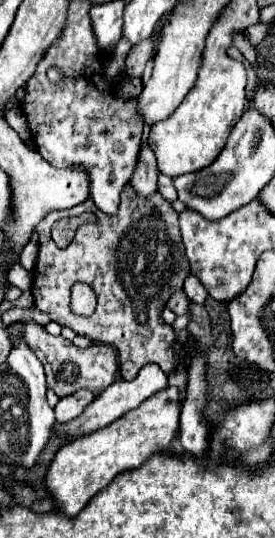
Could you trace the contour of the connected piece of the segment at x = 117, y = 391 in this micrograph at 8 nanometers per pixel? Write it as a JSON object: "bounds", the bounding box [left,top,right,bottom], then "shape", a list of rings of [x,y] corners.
{"bounds":[53,365,167,437],"shape":[[[145,365],[133,381],[119,379],[113,385],[109,385],[109,389],[105,389],[99,397],[95,397],[95,401],[89,403],[87,409],[79,417],[75,417],[73,421],[69,421],[69,423],[55,423],[53,425],[53,433],[73,433],[73,437],[89,435],[89,433],[93,433],[97,429],[103,429],[109,423],[113,423],[115,419],[123,417],[127,411],[137,409],[145,399],[153,397],[155,393],[159,393],[165,387],[167,387],[167,375],[157,365]]]}

